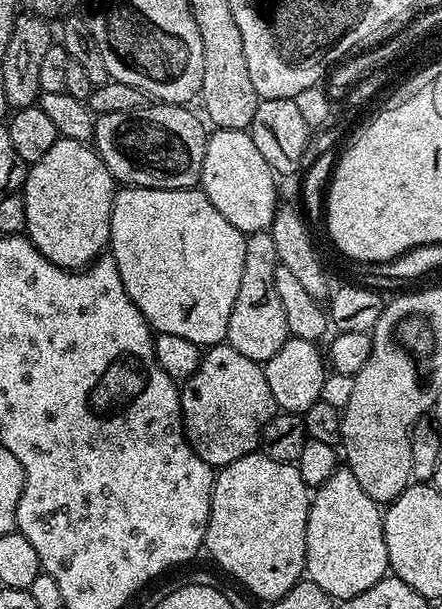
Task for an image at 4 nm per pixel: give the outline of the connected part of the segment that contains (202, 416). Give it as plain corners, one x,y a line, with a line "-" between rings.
227,342
223,344
213,344
200,357
200,365
198,370
189,380
183,381
180,388
180,417
184,419
184,433
190,442
190,446
198,454
198,458
202,458
202,462
206,462
214,470
225,468
230,462
238,462
238,458
248,456
250,453
257,451
260,446
260,435
266,426
268,419
274,414
274,405
272,395
270,394
270,385
266,382
266,374
262,367
261,361
246,358
246,354
238,354
238,350
234,350

